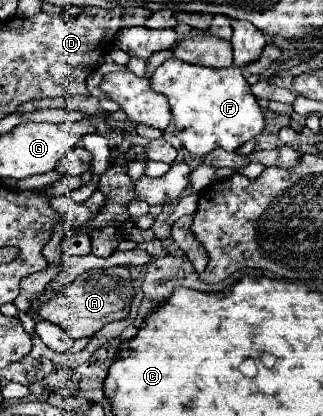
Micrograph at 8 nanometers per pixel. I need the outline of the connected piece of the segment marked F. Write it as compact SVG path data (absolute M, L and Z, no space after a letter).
M169 58L153 72L151 88L167 96L175 118L177 138L191 154L205 156L217 146L223 150L237 150L243 142L265 130L265 110L259 106L249 82L235 64L225 70L215 70Z

